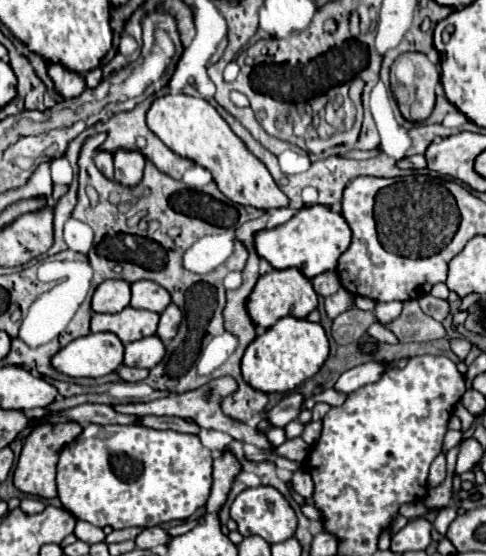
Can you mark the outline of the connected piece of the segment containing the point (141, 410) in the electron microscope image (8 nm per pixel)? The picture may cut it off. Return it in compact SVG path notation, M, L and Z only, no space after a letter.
M224 376L224 378L218 378L214 382L208 382L206 386L200 386L196 390L188 390L184 394L172 394L172 396L166 396L166 398L158 398L158 400L152 400L152 402L140 402L140 404L118 404L114 406L116 412L122 412L122 414L134 414L134 416L146 416L146 414L154 414L154 416L178 416L178 418L190 418L194 420L200 428L210 428L210 430L222 430L222 432L228 432L232 438L240 440L240 442L250 442L254 446L258 446L260 450L270 450L272 446L268 444L266 436L256 432L256 428L250 428L248 424L242 424L242 422L234 422L232 418L228 418L222 408L220 408L220 400L222 396L227 397L228 394L232 394L234 390L238 388L236 380L232 380L230 376Z

